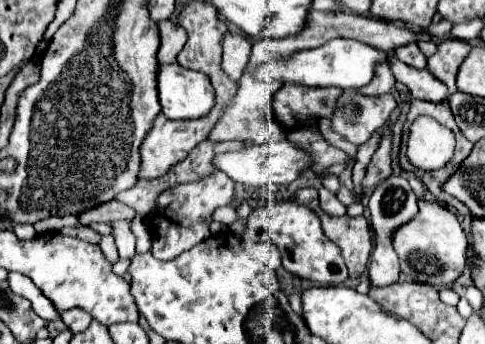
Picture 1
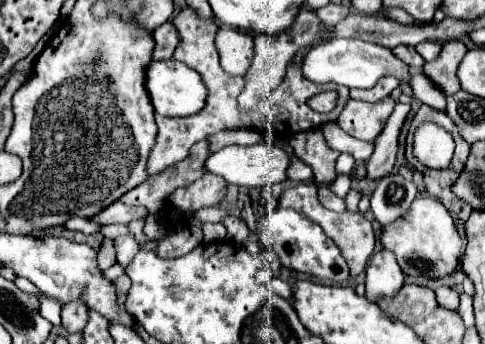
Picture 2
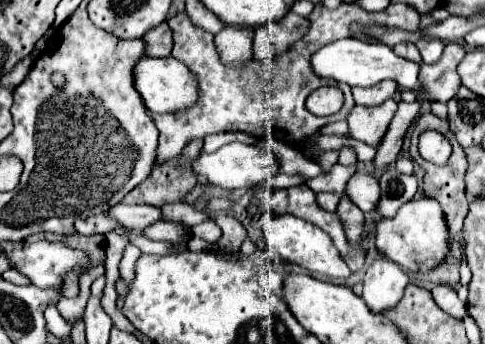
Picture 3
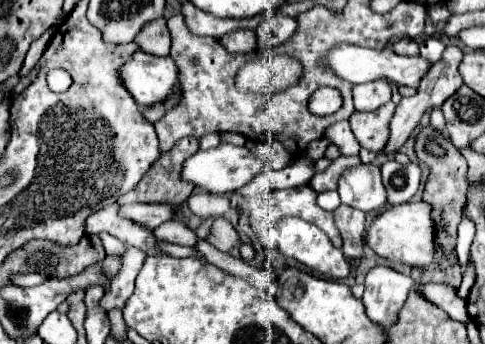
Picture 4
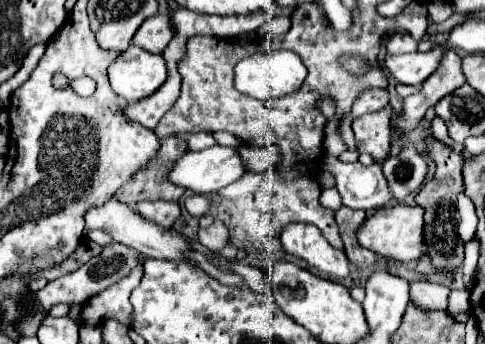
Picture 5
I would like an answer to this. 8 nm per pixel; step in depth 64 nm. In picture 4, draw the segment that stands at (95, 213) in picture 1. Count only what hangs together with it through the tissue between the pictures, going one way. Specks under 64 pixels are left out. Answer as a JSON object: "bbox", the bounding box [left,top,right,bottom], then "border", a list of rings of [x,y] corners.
{"bbox":[120,204,174,228],"border":[[[128,204],[120,206],[120,216],[144,228],[156,228],[174,216],[174,206],[168,204]]]}

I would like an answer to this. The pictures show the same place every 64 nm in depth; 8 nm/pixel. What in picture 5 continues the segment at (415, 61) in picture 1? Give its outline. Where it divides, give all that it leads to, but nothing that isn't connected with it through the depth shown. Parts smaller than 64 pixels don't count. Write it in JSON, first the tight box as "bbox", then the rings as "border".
{"bbox":[386,34,418,54],"border":[[[394,34],[388,42],[386,42],[388,52],[392,54],[404,54],[404,52],[416,52],[418,50],[418,42],[410,36],[410,34]]]}

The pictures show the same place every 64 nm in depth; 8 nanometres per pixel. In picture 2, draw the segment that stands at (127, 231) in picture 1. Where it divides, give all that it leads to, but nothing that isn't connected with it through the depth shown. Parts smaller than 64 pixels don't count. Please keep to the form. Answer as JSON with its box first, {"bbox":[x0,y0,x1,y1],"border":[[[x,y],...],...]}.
{"bbox":[114,236,140,266],"border":[[[120,236],[114,240],[116,242],[116,250],[118,250],[118,262],[122,266],[128,266],[128,262],[132,260],[132,256],[136,256],[136,252],[140,250],[136,240],[132,236]]]}

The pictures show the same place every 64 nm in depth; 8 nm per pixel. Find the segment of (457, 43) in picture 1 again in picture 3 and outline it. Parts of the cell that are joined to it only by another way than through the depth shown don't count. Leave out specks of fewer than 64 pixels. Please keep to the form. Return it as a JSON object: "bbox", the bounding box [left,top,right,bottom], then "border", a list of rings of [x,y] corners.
{"bbox":[418,42,466,102],"border":[[[448,42],[444,46],[444,52],[438,62],[434,64],[422,64],[420,76],[418,76],[418,94],[424,102],[438,100],[448,102],[460,88],[460,76],[456,72],[456,66],[464,58],[466,50],[458,42]]]}

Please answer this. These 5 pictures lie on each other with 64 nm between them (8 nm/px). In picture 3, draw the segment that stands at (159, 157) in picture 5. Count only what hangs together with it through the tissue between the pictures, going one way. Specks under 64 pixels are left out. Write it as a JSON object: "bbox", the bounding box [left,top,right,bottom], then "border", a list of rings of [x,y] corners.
{"bbox":[124,140,202,206],"border":[[[192,140],[184,148],[180,160],[170,160],[170,164],[154,166],[152,174],[124,196],[124,204],[150,204],[164,206],[168,202],[178,202],[190,186],[196,184],[196,174],[192,172],[192,162],[202,152],[202,140]]]}

